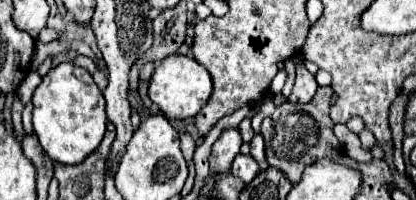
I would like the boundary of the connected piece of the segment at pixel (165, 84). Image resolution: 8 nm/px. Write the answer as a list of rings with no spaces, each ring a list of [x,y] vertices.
[[[169,55],[165,57],[153,71],[149,81],[149,99],[161,109],[161,113],[169,119],[187,119],[195,117],[201,107],[211,97],[211,77],[209,73],[187,55]]]

